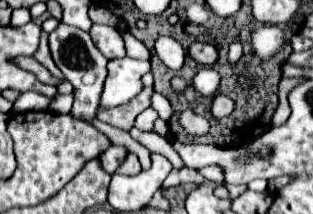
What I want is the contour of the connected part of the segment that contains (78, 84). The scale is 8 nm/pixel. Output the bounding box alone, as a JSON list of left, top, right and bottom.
[50,24,106,122]

